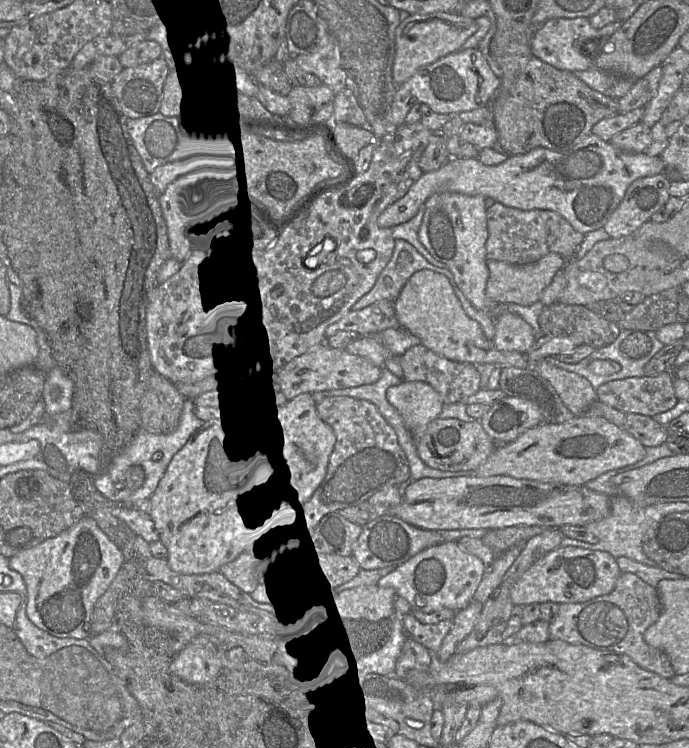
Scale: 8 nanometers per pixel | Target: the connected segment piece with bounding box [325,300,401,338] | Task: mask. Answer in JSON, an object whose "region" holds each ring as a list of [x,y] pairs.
{"region":[[[380,300],[360,310],[350,310],[325,330],[326,338],[338,331],[355,331],[361,336],[377,335],[389,328],[401,328],[394,301]]]}

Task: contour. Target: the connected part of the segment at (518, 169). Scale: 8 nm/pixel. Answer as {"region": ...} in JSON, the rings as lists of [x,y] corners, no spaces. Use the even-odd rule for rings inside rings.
{"region":[[[595,134],[567,151],[538,147],[522,155],[511,155],[493,166],[482,164],[478,158],[450,158],[441,168],[423,173],[402,198],[383,210],[377,224],[390,228],[407,222],[432,195],[454,192],[481,195],[520,210],[554,211],[576,231],[586,234],[603,228],[633,181],[663,173],[665,169],[660,156],[619,150]]]}

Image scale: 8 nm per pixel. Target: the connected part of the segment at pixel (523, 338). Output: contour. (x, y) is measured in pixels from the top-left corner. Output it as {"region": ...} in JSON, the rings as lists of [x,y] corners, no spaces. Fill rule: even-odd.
{"region":[[[502,312],[494,323],[493,343],[499,351],[525,354],[536,341],[533,328],[516,314]]]}

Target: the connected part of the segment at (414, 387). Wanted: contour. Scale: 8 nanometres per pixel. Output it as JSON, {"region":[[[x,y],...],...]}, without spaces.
{"region":[[[402,381],[399,385],[391,386],[386,390],[386,398],[400,414],[405,426],[416,441],[425,432],[428,424],[439,417],[444,405],[439,394],[425,382]]]}

